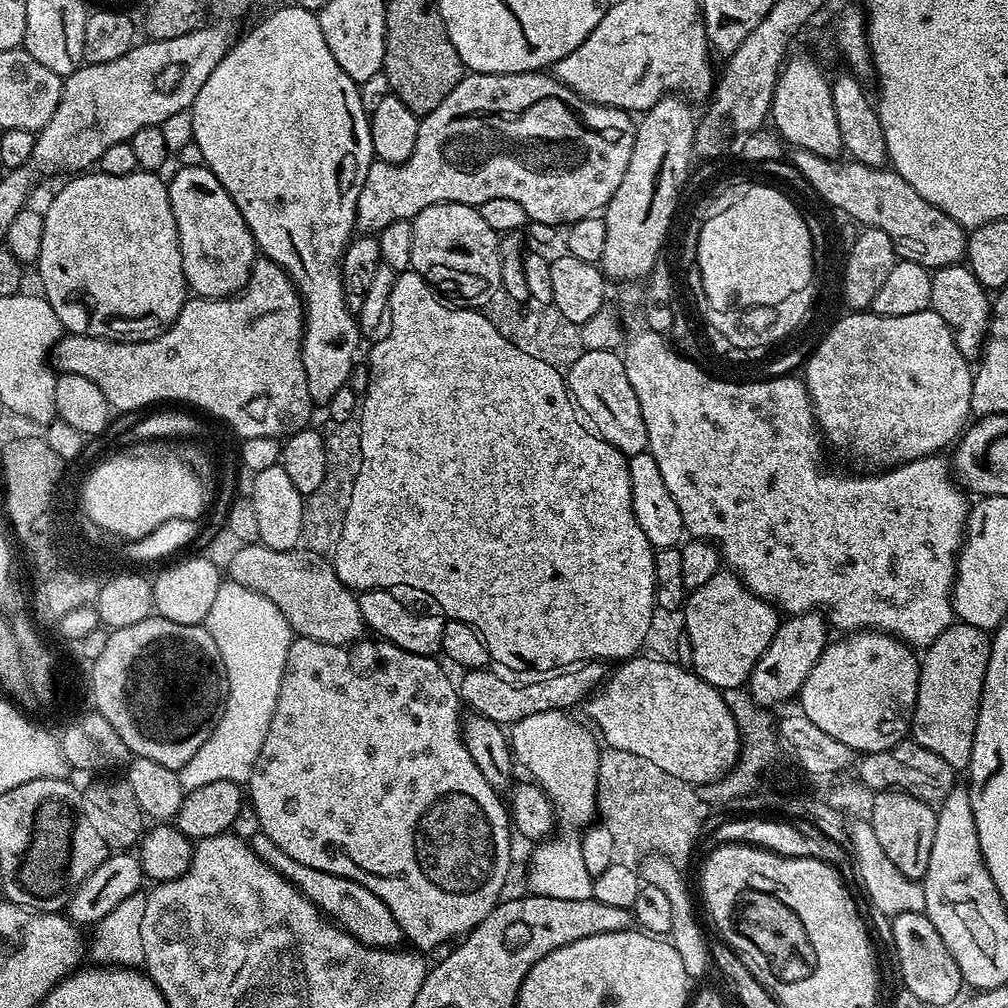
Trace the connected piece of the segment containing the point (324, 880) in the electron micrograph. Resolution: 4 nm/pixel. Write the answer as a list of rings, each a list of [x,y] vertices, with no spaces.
[[[256,834],[256,837],[251,837],[250,843],[254,854],[258,854],[262,862],[266,862],[271,868],[278,870],[278,874],[285,876],[291,884],[295,884],[304,897],[316,905],[329,921],[335,922],[355,940],[361,940],[370,948],[396,948],[399,940],[405,939],[404,931],[398,926],[394,914],[390,914],[386,902],[370,894],[366,886],[350,882],[350,878],[338,878],[334,874],[314,870],[314,866],[302,866],[302,862],[294,862],[290,854],[278,850],[278,846],[274,846],[274,842],[270,842],[266,835]]]

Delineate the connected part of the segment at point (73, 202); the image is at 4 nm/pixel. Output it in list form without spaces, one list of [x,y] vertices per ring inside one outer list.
[[[88,170],[73,175],[43,209],[42,250],[38,261],[44,299],[50,302],[65,333],[126,342],[146,342],[162,335],[178,318],[190,289],[184,281],[178,226],[170,210],[167,183],[154,172],[106,174]]]

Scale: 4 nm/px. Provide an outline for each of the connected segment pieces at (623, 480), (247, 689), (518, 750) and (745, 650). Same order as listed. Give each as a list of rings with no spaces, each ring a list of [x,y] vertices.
[[[409,270],[397,275],[394,290],[390,294],[390,306],[388,307],[386,321],[388,336],[381,335],[379,337],[381,340],[368,352],[368,389],[362,392],[362,403],[358,408],[358,419],[361,426],[361,464],[360,468],[355,471],[355,480],[351,486],[348,505],[345,510],[344,528],[341,530],[340,537],[336,540],[334,551],[330,556],[338,578],[345,586],[357,593],[369,592],[375,582],[408,582],[410,585],[418,582],[416,592],[430,591],[433,605],[440,606],[441,604],[442,607],[448,608],[447,615],[449,617],[466,622],[471,628],[475,628],[480,637],[483,638],[484,645],[488,647],[489,657],[495,663],[497,660],[501,664],[501,666],[499,665],[501,669],[509,668],[509,670],[504,669],[509,673],[524,672],[527,668],[533,668],[533,673],[547,674],[563,670],[571,664],[580,664],[584,660],[598,660],[601,662],[616,660],[615,662],[623,662],[635,657],[645,647],[644,639],[650,627],[652,612],[657,608],[656,595],[654,594],[654,558],[656,552],[652,547],[652,543],[646,538],[646,534],[642,534],[642,526],[638,526],[638,518],[634,518],[632,495],[630,494],[628,457],[620,453],[614,446],[610,446],[610,442],[606,442],[601,436],[593,434],[585,427],[577,409],[574,407],[574,401],[568,391],[568,385],[561,369],[524,354],[522,350],[516,348],[513,342],[508,341],[498,332],[494,322],[488,320],[483,311],[467,306],[453,306],[451,303],[448,303],[449,305],[443,304],[443,302],[448,303],[441,299],[432,285],[426,283],[417,272]]]
[[[221,582],[218,586],[218,595],[210,605],[210,614],[203,625],[208,629],[210,638],[214,638],[218,654],[222,654],[228,697],[210,738],[198,746],[194,758],[190,758],[186,766],[178,769],[180,785],[185,792],[198,790],[198,786],[207,786],[210,782],[247,785],[254,762],[258,762],[262,742],[266,742],[266,730],[270,730],[274,706],[278,706],[286,654],[294,639],[292,628],[270,598],[262,598],[262,594],[231,582]]]
[[[564,710],[530,714],[530,718],[522,718],[522,722],[510,728],[515,763],[519,767],[521,764],[533,776],[529,777],[552,799],[559,831],[579,833],[593,823],[592,815],[596,816],[598,812],[596,783],[602,748],[593,729],[588,728],[583,728],[572,714]]]
[[[721,570],[710,582],[691,589],[683,606],[684,630],[693,651],[691,667],[710,686],[743,688],[776,633],[781,617],[777,609],[756,596],[731,571]]]

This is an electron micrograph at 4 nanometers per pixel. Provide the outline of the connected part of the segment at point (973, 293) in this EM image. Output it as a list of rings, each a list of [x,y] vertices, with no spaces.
[[[959,263],[932,272],[930,298],[930,308],[942,316],[953,334],[958,350],[969,362],[975,361],[983,353],[984,339],[988,337],[988,323],[992,317],[989,289],[982,287],[972,271],[963,263]]]

